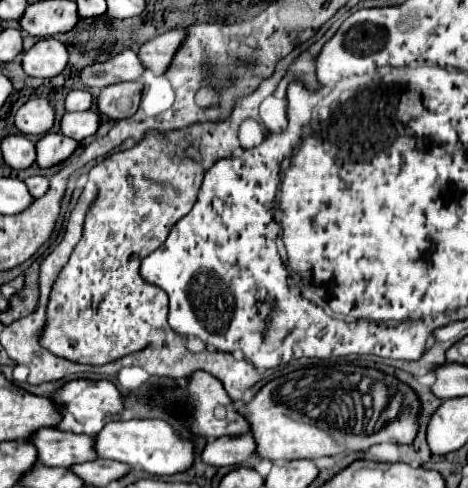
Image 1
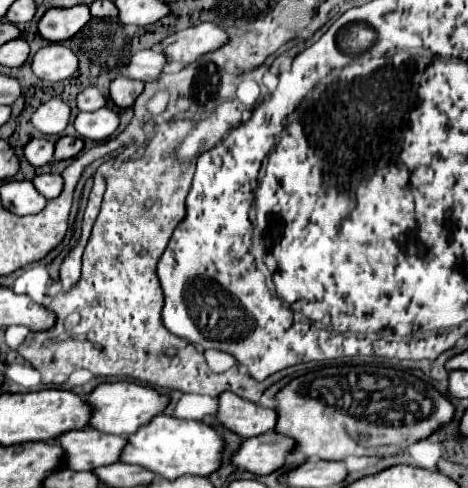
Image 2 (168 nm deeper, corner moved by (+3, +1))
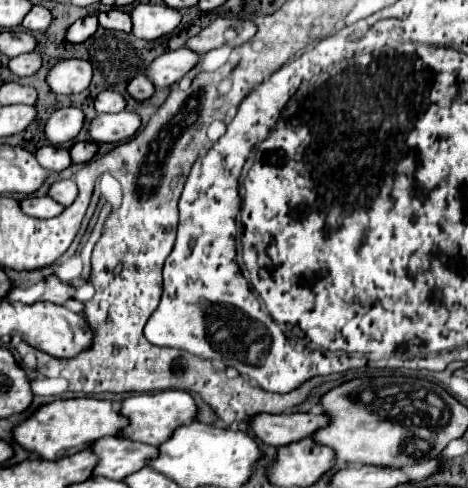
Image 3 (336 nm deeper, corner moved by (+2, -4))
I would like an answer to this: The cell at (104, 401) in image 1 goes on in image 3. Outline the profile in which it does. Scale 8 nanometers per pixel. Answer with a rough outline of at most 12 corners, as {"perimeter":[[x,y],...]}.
{"perimeter":[[188,392],[134,394],[122,438],[160,446],[196,420]]}

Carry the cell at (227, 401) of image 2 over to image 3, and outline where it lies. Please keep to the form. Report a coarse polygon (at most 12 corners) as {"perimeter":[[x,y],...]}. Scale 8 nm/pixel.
{"perimeter":[[258,414],[268,446],[288,446],[326,428],[326,414]]}

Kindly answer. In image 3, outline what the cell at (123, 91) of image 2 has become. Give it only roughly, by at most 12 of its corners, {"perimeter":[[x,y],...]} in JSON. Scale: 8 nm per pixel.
{"perimeter":[[146,74],[128,84],[128,92],[136,100],[148,100],[154,84]]}

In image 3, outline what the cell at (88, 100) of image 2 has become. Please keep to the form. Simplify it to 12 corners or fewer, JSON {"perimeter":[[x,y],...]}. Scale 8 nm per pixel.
{"perimeter":[[104,90],[98,94],[96,112],[116,114],[126,108],[120,92]]}

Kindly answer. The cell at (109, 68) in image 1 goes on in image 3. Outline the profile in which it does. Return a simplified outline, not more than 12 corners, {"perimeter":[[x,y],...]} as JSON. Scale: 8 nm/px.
{"perimeter":[[190,48],[172,50],[152,62],[148,76],[156,88],[176,84],[198,64]]}

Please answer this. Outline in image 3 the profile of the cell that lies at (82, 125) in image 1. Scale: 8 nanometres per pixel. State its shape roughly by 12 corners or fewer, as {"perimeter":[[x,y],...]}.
{"perimeter":[[136,112],[98,114],[94,142],[122,142],[140,128]]}

